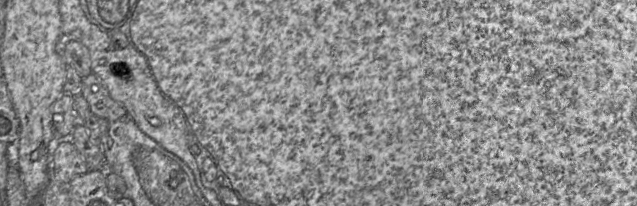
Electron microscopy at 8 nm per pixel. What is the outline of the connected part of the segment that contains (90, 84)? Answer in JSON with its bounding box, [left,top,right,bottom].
[82,73,127,120]

